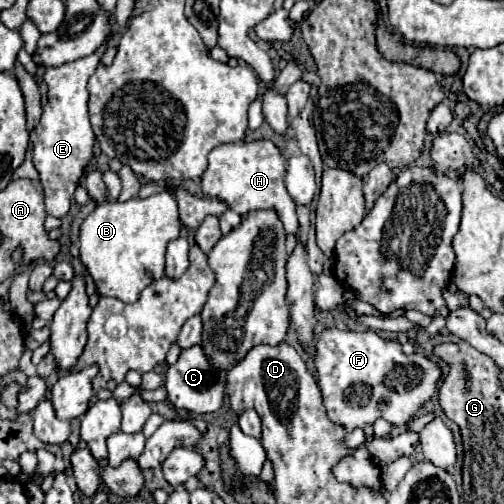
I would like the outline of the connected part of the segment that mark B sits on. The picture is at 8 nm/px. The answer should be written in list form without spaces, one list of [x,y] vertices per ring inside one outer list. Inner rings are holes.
[[[158,192],[144,200],[98,204],[80,228],[80,260],[90,272],[98,294],[128,304],[136,302],[144,286],[164,276],[166,244],[180,236],[180,226],[178,206],[170,192]]]

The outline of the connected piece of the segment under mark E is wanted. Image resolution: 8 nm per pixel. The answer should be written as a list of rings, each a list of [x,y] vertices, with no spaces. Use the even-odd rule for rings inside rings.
[[[94,52],[86,58],[66,62],[58,68],[46,70],[46,74],[44,74],[44,82],[48,84],[48,102],[44,104],[44,112],[42,112],[38,126],[30,132],[30,142],[34,146],[32,162],[40,174],[40,182],[44,186],[44,194],[46,194],[46,212],[50,216],[56,216],[56,218],[64,218],[68,214],[70,200],[72,200],[74,190],[80,182],[80,176],[93,157],[93,146],[96,138],[92,128],[90,128],[90,120],[88,120],[88,88],[86,88],[86,84],[88,84],[88,78],[94,74],[98,64],[100,64],[100,54]]]

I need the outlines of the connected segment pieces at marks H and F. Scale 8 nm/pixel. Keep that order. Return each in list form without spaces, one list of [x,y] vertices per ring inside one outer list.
[[[270,140],[254,142],[230,142],[220,144],[208,154],[208,168],[202,174],[202,192],[206,196],[220,198],[232,206],[240,216],[246,216],[254,210],[274,210],[284,224],[288,234],[296,234],[298,218],[294,212],[294,200],[286,190],[286,158],[278,146]]]
[[[326,328],[324,332],[320,332],[316,340],[314,366],[324,406],[328,410],[328,418],[336,424],[342,424],[348,432],[352,432],[354,428],[364,428],[364,424],[374,424],[378,418],[384,418],[396,426],[406,426],[414,418],[416,410],[436,394],[436,382],[442,376],[440,366],[428,356],[418,352],[406,356],[398,342],[382,338],[372,330],[350,332],[350,330]]]

